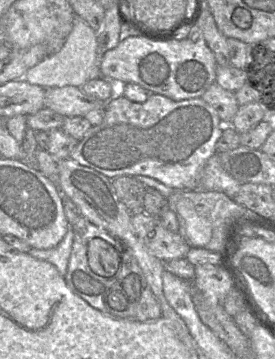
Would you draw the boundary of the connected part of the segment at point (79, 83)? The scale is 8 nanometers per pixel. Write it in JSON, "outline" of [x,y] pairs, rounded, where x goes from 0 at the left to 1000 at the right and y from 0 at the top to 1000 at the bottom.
{"outline":[[[269,47],[265,75],[225,134],[171,153],[87,206],[84,220],[156,245],[298,242],[316,226],[371,214],[349,89],[298,53]]]}

